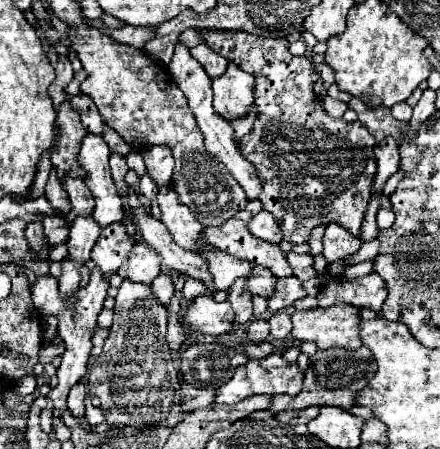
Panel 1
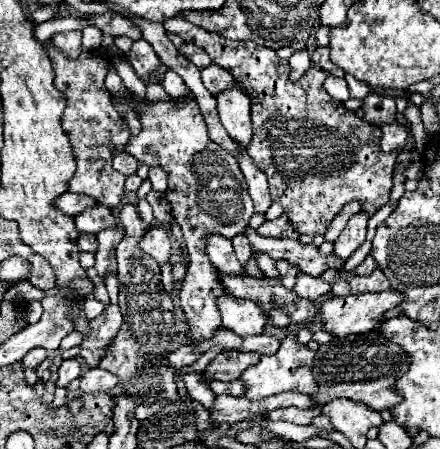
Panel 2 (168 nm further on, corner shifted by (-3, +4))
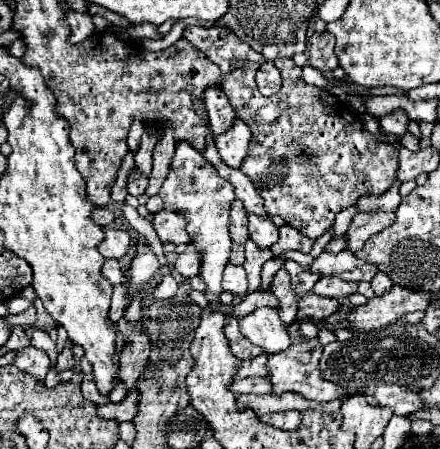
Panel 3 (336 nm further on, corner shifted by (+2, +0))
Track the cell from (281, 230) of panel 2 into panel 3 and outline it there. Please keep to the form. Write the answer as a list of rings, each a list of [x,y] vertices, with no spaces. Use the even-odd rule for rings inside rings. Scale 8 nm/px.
[[[283,224],[279,228],[279,240],[271,246],[271,252],[277,256],[277,254],[283,254],[287,250],[299,250],[299,252],[311,252],[311,246],[313,246],[313,240],[299,234],[297,228],[289,226],[289,224]]]

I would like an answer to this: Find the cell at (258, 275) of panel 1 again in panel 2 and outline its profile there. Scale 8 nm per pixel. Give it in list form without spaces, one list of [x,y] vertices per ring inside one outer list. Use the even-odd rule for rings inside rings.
[[[278,260],[278,262],[276,262],[276,268],[280,270],[280,282],[282,282],[288,290],[292,290],[294,284],[296,284],[296,276],[300,274],[300,268],[296,268],[294,264],[288,264],[286,260]]]

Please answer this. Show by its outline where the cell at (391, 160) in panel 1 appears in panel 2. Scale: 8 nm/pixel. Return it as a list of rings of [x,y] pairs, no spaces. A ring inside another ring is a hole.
[[[390,122],[380,126],[382,128],[382,150],[384,152],[392,152],[392,150],[400,150],[408,138],[408,130],[402,124]]]

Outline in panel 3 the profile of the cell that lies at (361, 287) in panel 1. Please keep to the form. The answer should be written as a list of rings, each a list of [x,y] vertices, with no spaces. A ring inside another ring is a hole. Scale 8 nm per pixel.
[[[377,272],[377,274],[373,276],[373,280],[371,280],[371,286],[373,286],[373,292],[375,292],[375,294],[385,294],[385,292],[391,290],[393,282],[391,282],[383,272]]]

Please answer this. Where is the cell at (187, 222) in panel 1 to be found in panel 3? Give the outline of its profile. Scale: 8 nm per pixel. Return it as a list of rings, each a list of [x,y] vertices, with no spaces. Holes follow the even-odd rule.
[[[227,264],[223,270],[223,288],[241,296],[247,292],[247,276],[243,266],[235,266],[235,264]]]

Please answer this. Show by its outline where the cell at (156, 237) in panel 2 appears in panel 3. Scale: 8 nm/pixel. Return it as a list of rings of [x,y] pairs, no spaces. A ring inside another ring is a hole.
[[[161,210],[153,214],[153,228],[163,244],[173,242],[173,244],[189,244],[191,236],[187,236],[183,216],[171,210]]]

